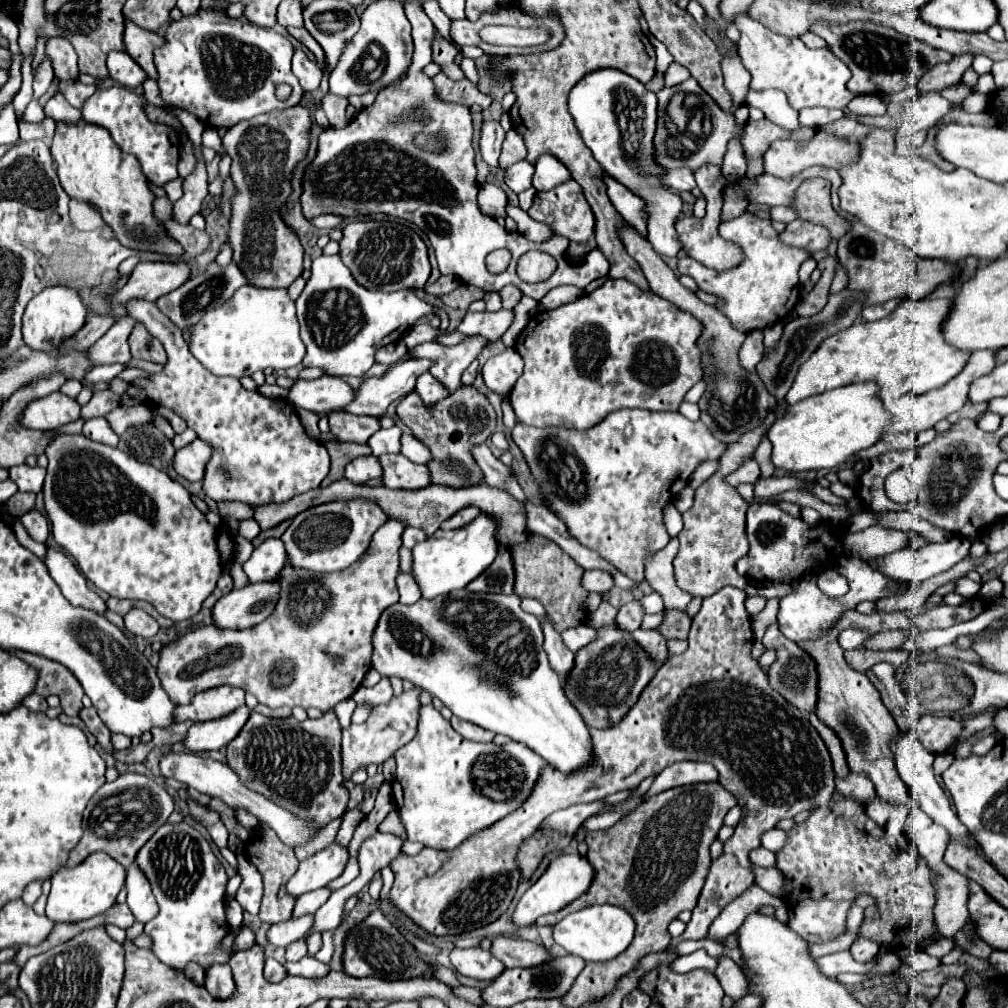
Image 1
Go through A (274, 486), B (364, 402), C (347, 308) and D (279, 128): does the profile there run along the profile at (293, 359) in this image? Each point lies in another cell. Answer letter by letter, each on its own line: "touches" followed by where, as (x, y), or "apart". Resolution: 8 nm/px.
A: touches (207, 367)
B: apart
C: touches (299, 331)
D: touches (266, 287)

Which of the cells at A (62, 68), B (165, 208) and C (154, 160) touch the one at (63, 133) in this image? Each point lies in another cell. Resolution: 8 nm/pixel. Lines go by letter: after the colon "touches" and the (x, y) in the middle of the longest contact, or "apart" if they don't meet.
A: apart
B: touches (153, 211)
C: touches (119, 147)

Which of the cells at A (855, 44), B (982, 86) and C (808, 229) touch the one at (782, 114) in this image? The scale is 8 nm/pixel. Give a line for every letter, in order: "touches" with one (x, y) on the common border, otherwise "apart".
A: apart
B: apart
C: apart

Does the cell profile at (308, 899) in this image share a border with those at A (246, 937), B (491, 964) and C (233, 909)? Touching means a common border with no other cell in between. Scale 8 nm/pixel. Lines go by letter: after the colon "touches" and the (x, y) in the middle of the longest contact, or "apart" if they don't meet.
A: apart
B: apart
C: apart

